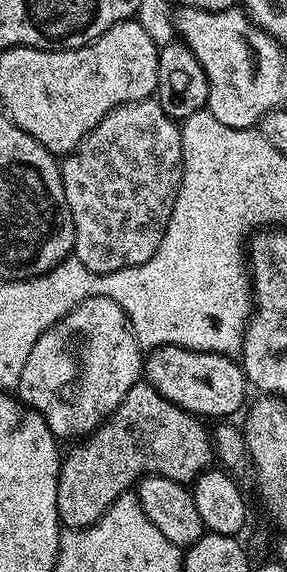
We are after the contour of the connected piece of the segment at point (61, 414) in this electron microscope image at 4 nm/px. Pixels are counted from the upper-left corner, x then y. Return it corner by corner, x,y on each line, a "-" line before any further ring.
91,296
34,342
34,350
22,366
18,396
29,409
40,413
53,436
75,441
95,432
133,386
141,383
144,362
122,306
105,296

